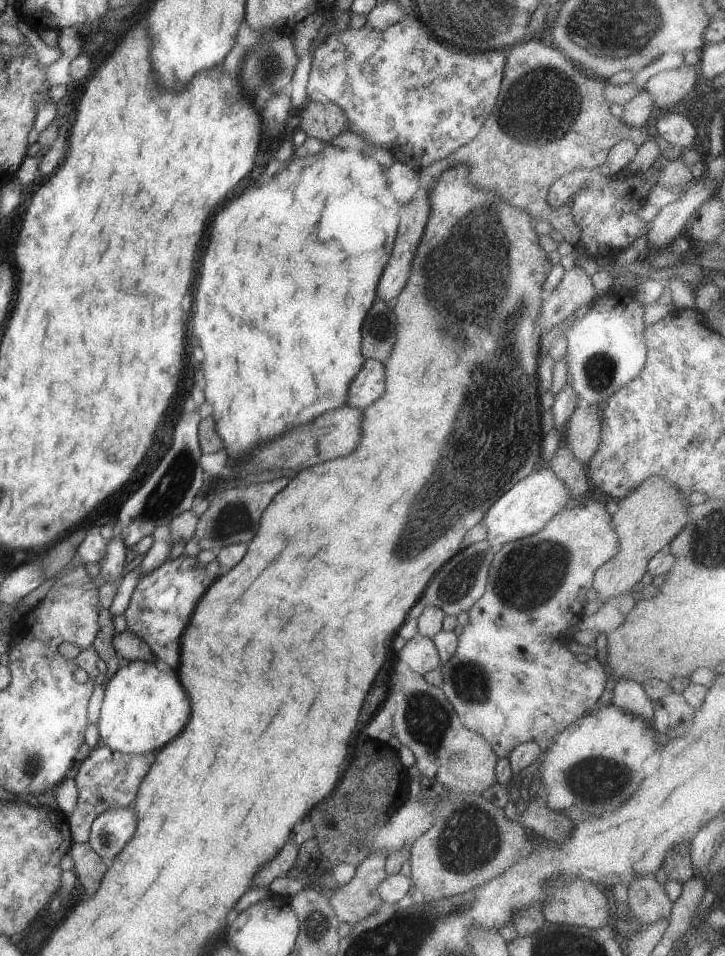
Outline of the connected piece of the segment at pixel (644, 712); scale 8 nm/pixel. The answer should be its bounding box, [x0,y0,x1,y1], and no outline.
[610,677,653,725]

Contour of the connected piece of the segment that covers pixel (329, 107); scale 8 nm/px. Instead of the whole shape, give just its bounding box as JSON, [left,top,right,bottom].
[300,101,347,144]

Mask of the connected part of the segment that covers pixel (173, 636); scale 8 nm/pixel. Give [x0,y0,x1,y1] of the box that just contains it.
[123,554,213,668]

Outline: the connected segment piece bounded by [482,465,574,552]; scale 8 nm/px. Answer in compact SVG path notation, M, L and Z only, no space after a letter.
M541 465L530 476L514 484L512 490L508 490L484 516L482 523L487 528L487 540L494 552L498 552L502 546L524 537L535 535L541 531L549 520L562 509L573 502L572 494L566 488L566 484L558 478L552 468Z

